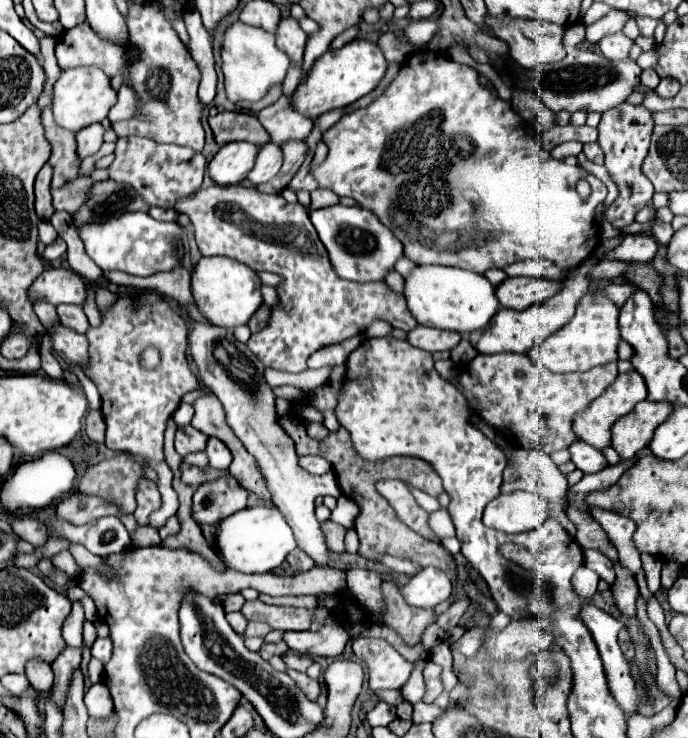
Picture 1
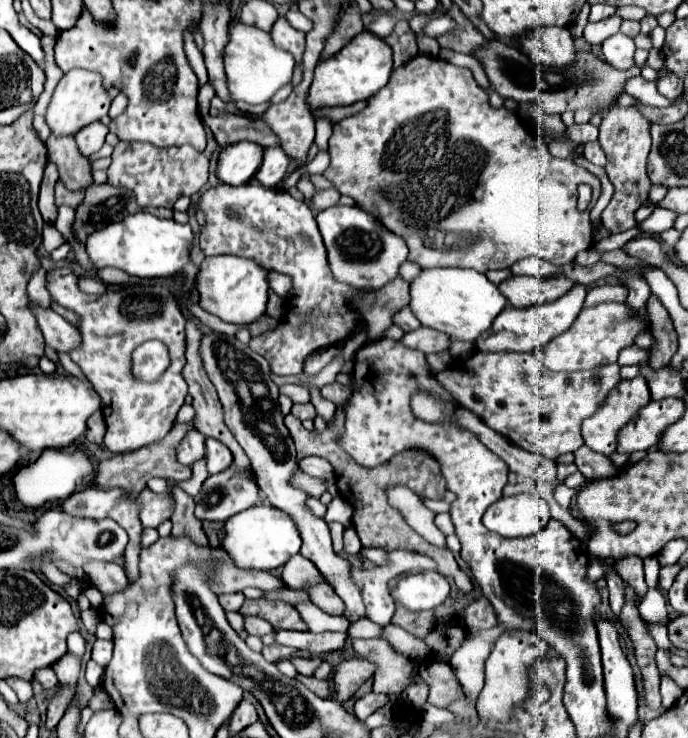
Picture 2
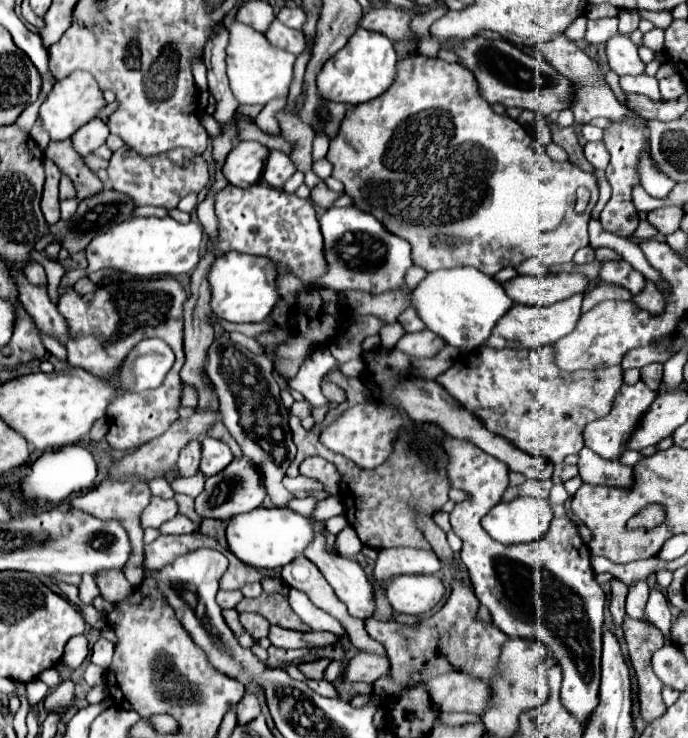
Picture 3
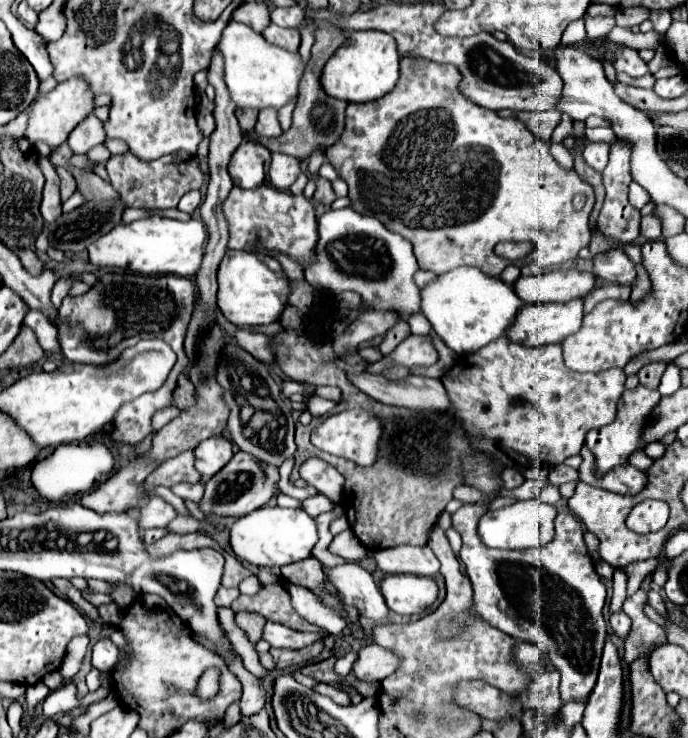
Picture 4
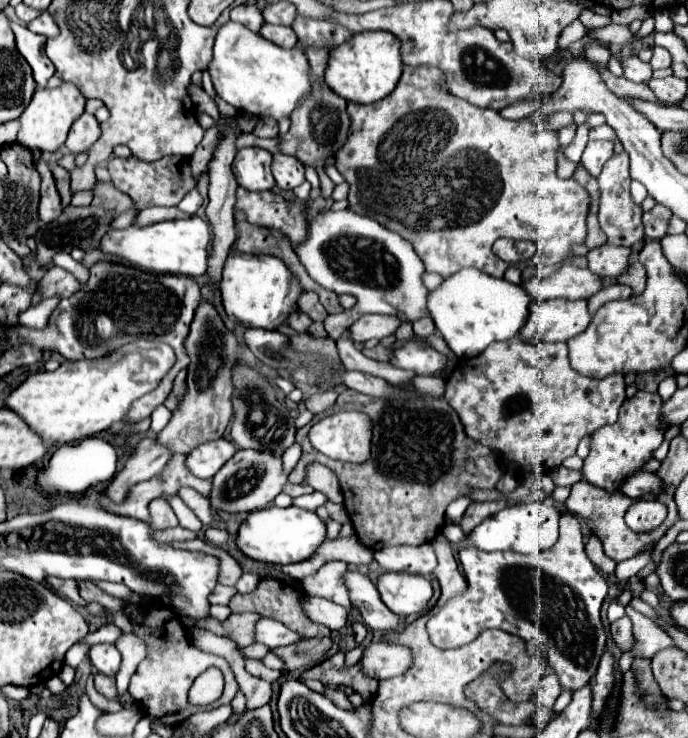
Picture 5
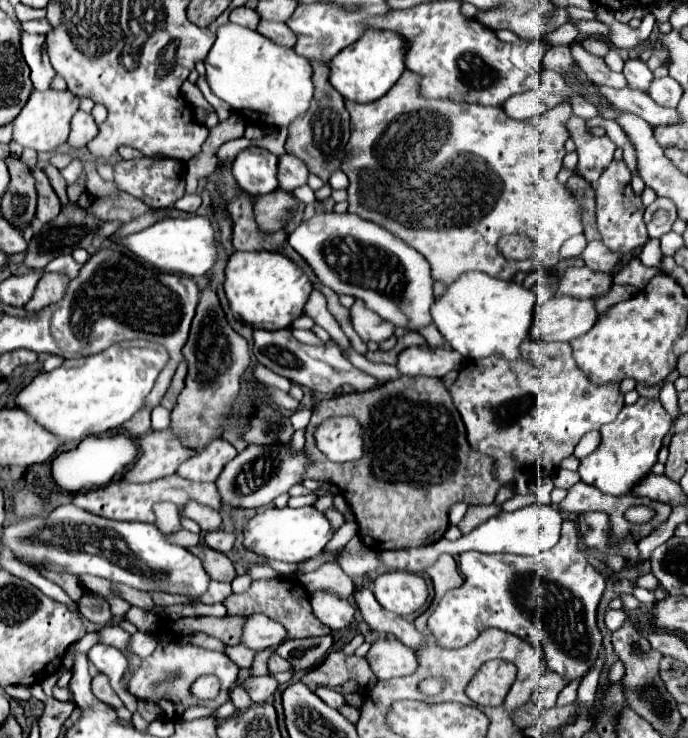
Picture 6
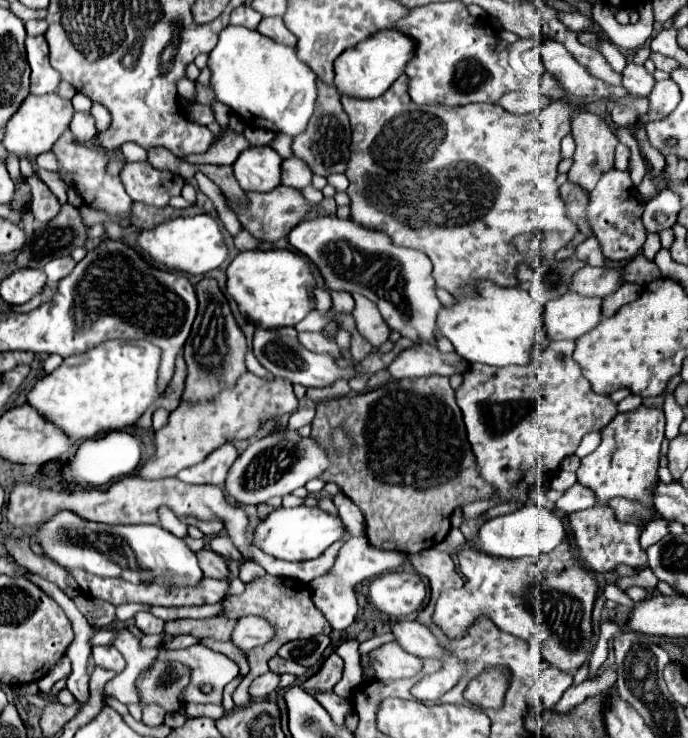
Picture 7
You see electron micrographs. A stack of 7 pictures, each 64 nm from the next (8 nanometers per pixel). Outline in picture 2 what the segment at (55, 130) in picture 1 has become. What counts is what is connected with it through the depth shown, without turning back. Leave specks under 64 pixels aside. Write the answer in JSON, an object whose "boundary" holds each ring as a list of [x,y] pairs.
{"boundary":[[[50,136],[46,148],[48,148],[48,160],[52,160],[58,166],[60,180],[70,190],[86,190],[94,186],[90,162],[78,152],[74,136],[62,136],[62,138]]]}

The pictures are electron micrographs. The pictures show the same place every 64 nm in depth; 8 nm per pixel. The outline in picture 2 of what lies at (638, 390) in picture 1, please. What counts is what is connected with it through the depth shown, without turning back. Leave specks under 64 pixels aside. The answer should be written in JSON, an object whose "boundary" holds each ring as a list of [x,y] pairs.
{"boundary":[[[638,376],[634,380],[622,380],[608,394],[604,406],[592,418],[586,418],[582,422],[582,438],[584,438],[584,444],[588,448],[592,448],[594,452],[600,452],[604,456],[612,456],[616,452],[616,440],[618,440],[620,428],[624,428],[624,424],[628,424],[640,412],[640,408],[644,408],[650,400],[652,400],[650,398],[650,388],[648,388],[648,382],[644,380],[644,376]]]}

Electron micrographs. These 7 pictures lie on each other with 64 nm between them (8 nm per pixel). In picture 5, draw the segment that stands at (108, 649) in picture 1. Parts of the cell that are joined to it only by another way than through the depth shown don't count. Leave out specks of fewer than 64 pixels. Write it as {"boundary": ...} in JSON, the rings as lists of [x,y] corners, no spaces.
{"boundary":[[[94,644],[90,648],[90,662],[92,666],[98,668],[98,672],[114,678],[120,670],[120,662],[122,662],[122,656],[120,652],[116,650],[114,644]]]}

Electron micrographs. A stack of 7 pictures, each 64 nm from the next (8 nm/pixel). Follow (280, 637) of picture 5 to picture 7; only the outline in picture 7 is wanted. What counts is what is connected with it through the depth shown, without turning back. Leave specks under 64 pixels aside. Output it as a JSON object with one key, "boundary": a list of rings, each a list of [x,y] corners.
{"boundary":[[[244,616],[236,622],[232,630],[232,644],[240,650],[250,650],[254,646],[266,644],[274,636],[274,628],[258,618],[258,616]]]}

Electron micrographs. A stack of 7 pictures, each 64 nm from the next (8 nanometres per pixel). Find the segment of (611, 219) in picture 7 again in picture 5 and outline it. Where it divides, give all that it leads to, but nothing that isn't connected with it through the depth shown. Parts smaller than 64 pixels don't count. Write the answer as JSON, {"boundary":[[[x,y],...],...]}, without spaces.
{"boundary":[[[614,154],[602,174],[598,176],[598,186],[600,186],[600,210],[598,210],[598,220],[600,228],[608,238],[608,244],[612,246],[626,246],[632,248],[634,244],[644,240],[644,224],[642,224],[642,206],[632,200],[630,194],[630,172],[628,172],[628,154]]]}

